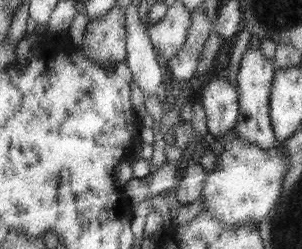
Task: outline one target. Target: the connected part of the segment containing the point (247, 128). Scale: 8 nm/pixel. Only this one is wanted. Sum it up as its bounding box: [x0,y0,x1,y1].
[234,48,279,150]

